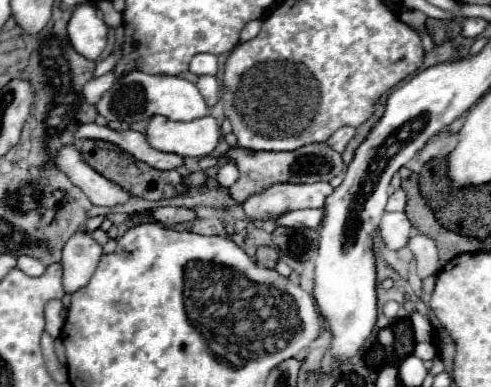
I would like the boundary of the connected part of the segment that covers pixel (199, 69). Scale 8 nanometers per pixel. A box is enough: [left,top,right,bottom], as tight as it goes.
[189,53,217,75]

